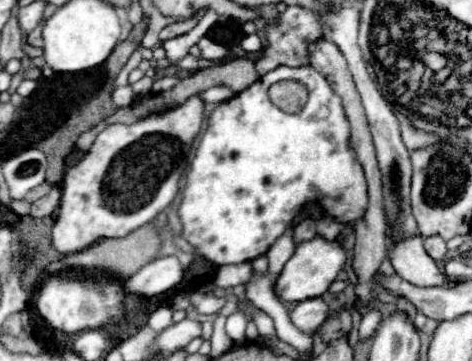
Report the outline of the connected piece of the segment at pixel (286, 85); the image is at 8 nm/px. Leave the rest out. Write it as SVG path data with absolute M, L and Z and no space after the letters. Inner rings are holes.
M281 81L271 87L271 97L279 109L287 113L299 113L307 101L307 89L297 81ZM283 99L283 101L281 101Z

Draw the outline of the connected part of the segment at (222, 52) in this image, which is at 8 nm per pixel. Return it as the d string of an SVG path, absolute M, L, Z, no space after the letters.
M201 37L199 43L197 43L197 47L201 49L201 57L203 57L203 59L221 59L221 57L225 57L227 51L229 51L227 47L211 41L209 37Z

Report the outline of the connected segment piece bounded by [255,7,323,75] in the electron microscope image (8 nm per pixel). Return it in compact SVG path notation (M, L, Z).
M287 7L287 11L281 13L279 23L275 23L267 29L267 37L269 37L269 45L263 51L263 57L255 63L259 75L265 75L279 65L289 65L289 67L307 65L309 63L307 43L313 43L317 37L323 37L323 29L321 29L321 23L317 21L317 13L313 13L305 7Z

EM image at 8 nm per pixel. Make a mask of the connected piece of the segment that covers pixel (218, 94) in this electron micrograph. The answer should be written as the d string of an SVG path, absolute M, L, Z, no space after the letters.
M215 85L215 87L209 87L209 89L205 89L205 91L199 93L199 97L201 97L201 101L203 101L205 105L227 101L227 99L231 99L233 95L235 95L235 91L233 91L231 87L227 87L227 85Z

